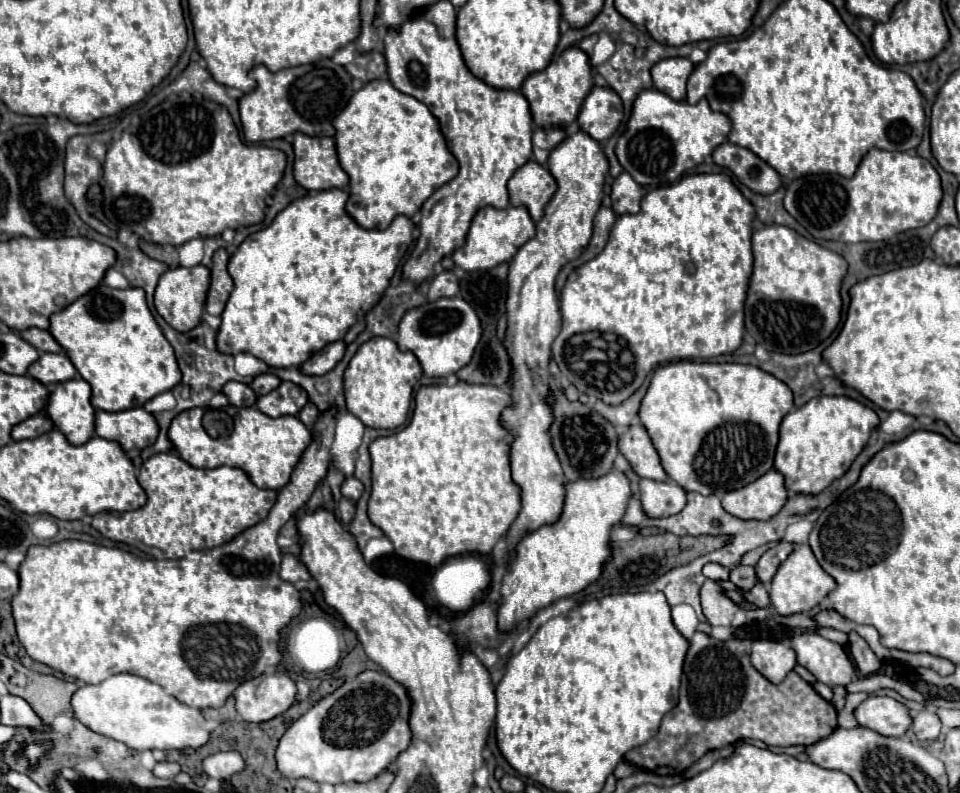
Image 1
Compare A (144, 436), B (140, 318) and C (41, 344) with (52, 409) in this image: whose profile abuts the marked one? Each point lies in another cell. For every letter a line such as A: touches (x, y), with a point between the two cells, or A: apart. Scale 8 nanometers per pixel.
A: touches (94, 421)
B: touches (90, 390)
C: apart

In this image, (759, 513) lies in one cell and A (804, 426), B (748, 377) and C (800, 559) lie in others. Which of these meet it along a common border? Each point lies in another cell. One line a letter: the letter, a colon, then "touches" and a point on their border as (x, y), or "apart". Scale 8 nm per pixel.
A: touches (783, 479)
B: touches (747, 484)
C: apart

